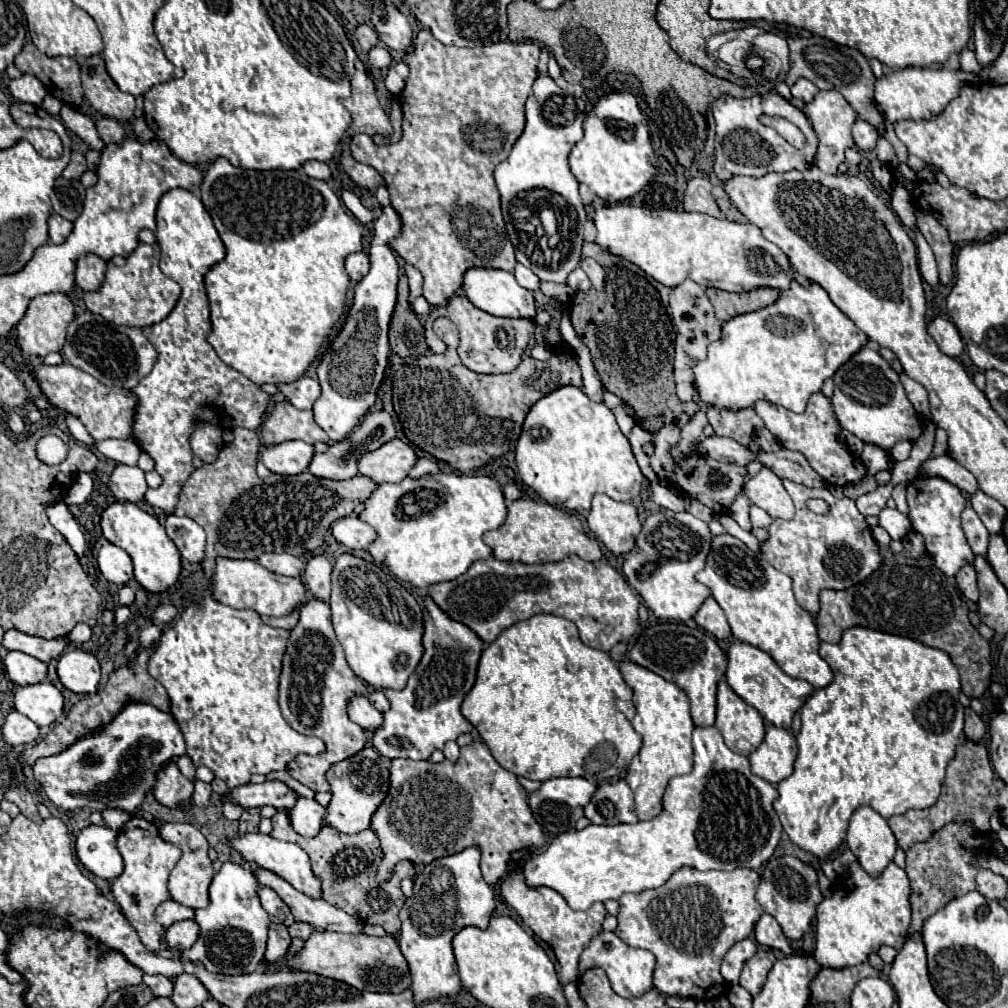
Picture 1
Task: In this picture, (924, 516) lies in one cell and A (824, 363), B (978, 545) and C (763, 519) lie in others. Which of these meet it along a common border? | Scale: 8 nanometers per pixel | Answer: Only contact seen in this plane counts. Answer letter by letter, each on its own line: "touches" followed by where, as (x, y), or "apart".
A: apart
B: touches (964, 533)
C: apart

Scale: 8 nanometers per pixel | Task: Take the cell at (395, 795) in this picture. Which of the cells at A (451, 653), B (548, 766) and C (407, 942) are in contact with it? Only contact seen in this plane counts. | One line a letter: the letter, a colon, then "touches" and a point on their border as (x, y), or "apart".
A: touches (409, 758)
B: touches (496, 760)
C: touches (461, 850)

